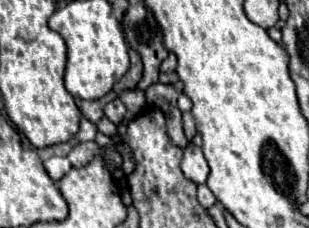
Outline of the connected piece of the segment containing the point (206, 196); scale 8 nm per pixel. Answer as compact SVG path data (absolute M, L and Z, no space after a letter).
M206 184L198 185L197 199L204 208L210 208L217 201L214 194Z

